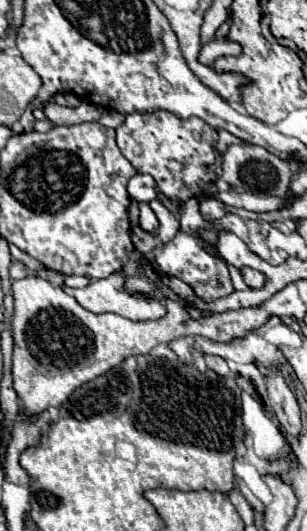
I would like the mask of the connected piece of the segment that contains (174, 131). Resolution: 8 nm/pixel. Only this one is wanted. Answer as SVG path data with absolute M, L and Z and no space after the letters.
M155 111L155 113L133 113L125 117L125 123L121 127L117 127L117 145L123 153L123 157L137 169L137 173L147 173L155 179L157 189L167 195L171 201L179 199L181 203L187 201L193 195L203 195L203 197L211 197L217 187L215 187L215 175L211 175L211 171L207 171L207 163L215 163L217 159L217 149L215 149L215 141L217 141L217 131L203 123L203 119L179 119L167 111Z

